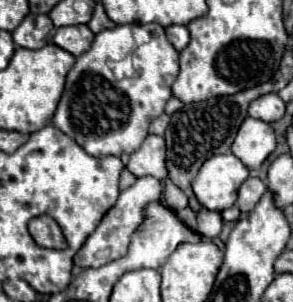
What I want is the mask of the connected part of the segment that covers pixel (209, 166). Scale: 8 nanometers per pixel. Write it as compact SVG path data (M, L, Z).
M213 155L203 163L195 181L193 193L201 207L209 211L225 211L237 201L237 189L249 177L249 169L233 155Z

